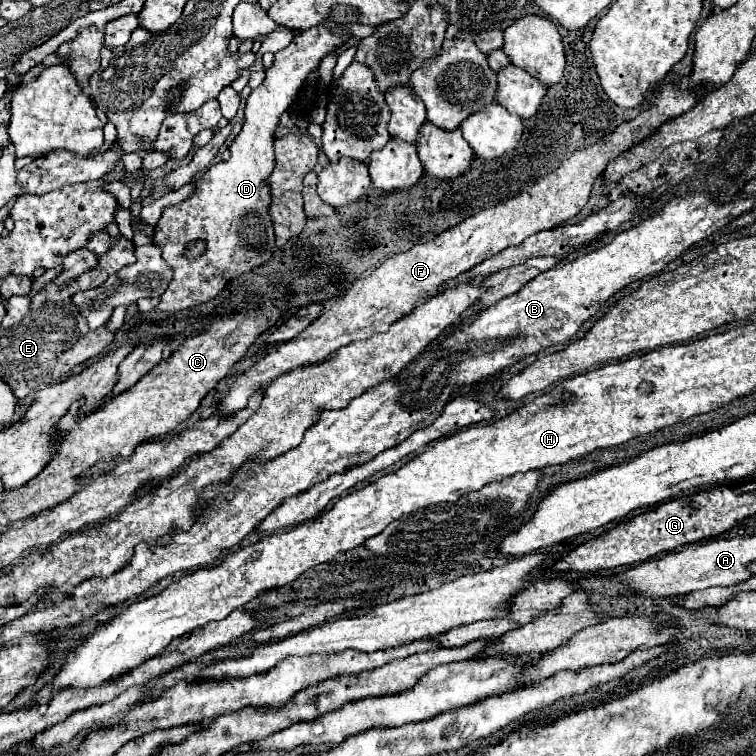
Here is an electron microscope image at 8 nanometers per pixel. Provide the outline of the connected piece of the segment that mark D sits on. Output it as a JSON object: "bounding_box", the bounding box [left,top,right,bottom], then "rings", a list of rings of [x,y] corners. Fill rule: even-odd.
{"bounding_box":[154,7,356,313],"rings":[[[336,7],[336,19],[320,27],[312,27],[294,37],[292,43],[274,55],[274,63],[266,69],[266,79],[254,89],[244,105],[242,131],[230,143],[230,159],[226,163],[214,163],[198,181],[196,193],[176,207],[166,207],[160,221],[154,227],[154,243],[162,251],[162,259],[170,265],[174,279],[160,297],[158,309],[176,313],[194,305],[202,305],[218,297],[232,279],[264,265],[274,253],[274,227],[270,217],[270,183],[268,175],[276,167],[274,139],[280,125],[280,117],[296,101],[296,95],[312,69],[330,51],[338,49],[348,35],[334,37],[328,27],[334,23],[356,23],[356,15],[350,7]],[[204,241],[204,255],[190,259],[184,255],[190,243]]]}

